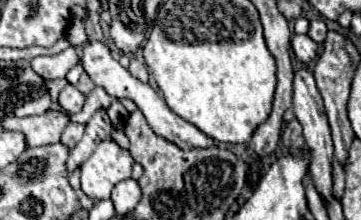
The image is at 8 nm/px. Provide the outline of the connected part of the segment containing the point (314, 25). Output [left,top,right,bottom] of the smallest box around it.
[307,19,327,43]

